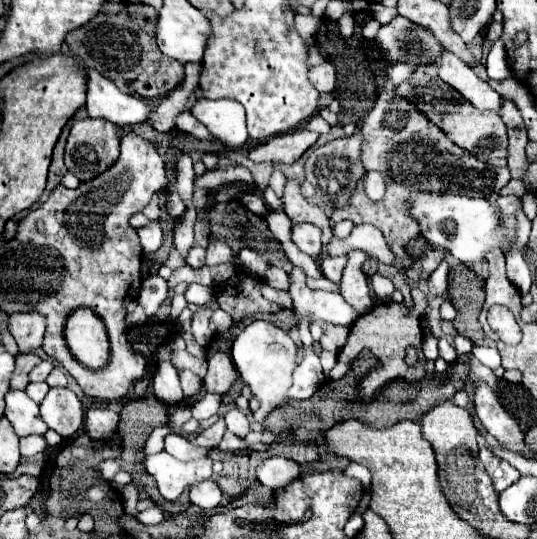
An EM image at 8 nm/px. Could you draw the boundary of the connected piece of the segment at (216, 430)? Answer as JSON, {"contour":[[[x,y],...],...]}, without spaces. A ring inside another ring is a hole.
{"contour":[[[218,420],[216,424],[212,424],[210,428],[206,428],[200,436],[196,436],[192,442],[198,446],[218,446],[218,442],[222,440],[222,436],[226,434],[226,424],[224,420]]]}

